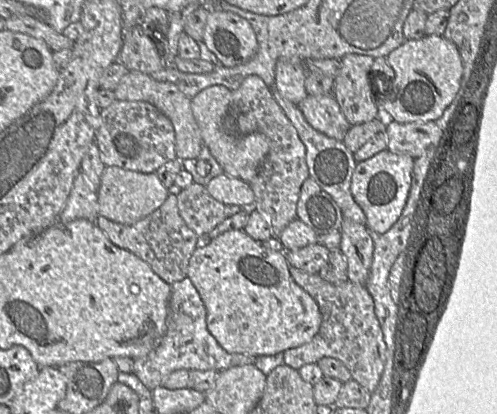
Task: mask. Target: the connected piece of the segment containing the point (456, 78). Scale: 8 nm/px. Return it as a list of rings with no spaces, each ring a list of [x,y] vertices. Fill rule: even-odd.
[[[425,35],[418,40],[405,41],[401,46],[386,56],[388,64],[394,70],[394,77],[387,80],[384,93],[380,94],[378,107],[383,107],[396,122],[436,121],[456,96],[463,74],[460,53],[454,43],[442,35]]]

